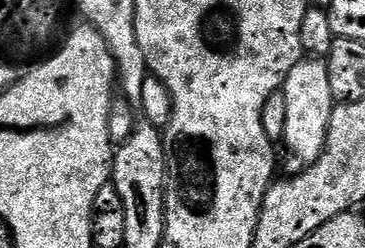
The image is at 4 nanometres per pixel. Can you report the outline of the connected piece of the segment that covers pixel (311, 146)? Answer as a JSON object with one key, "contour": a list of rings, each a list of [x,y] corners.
{"contour":[[[303,56],[283,82],[285,96],[285,136],[282,145],[296,158],[299,164],[309,164],[318,157],[327,142],[329,120],[336,108],[333,88],[329,88],[329,68],[319,56]]]}

